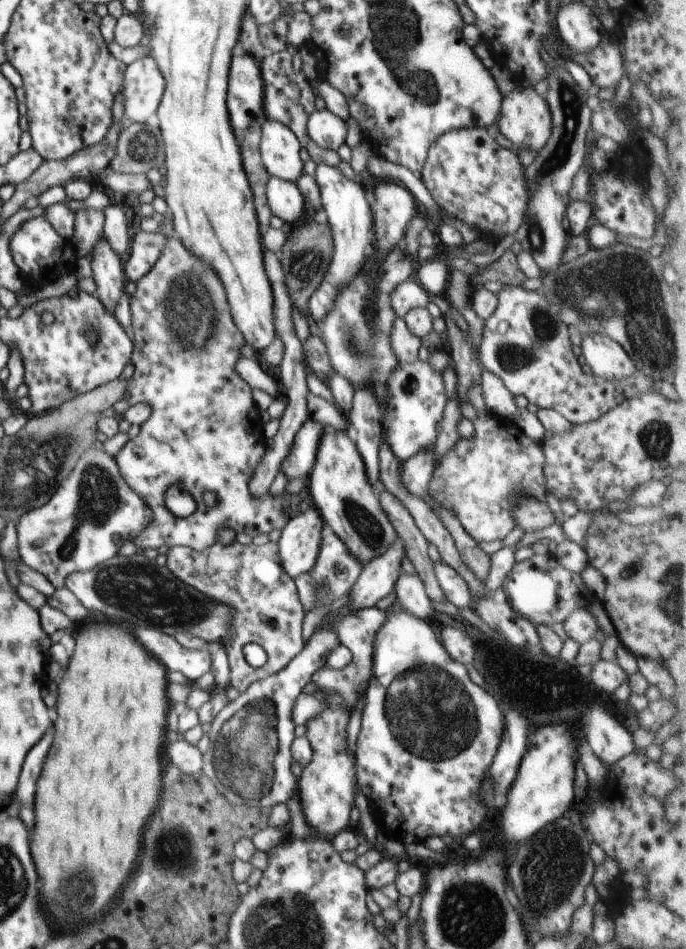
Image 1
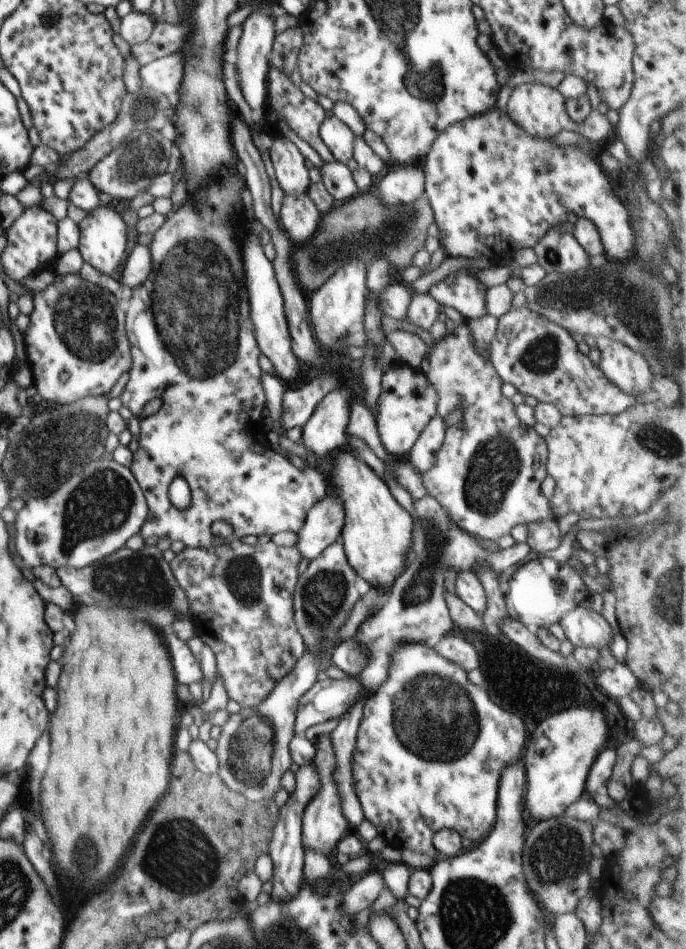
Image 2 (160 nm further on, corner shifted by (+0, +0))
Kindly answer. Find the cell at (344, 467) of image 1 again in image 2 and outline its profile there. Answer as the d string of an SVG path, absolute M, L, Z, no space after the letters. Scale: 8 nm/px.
M342 451L326 473L329 491L333 491L344 508L344 526L340 541L350 566L371 587L391 589L406 566L406 555L413 543L410 514L394 500L386 482L350 451Z

